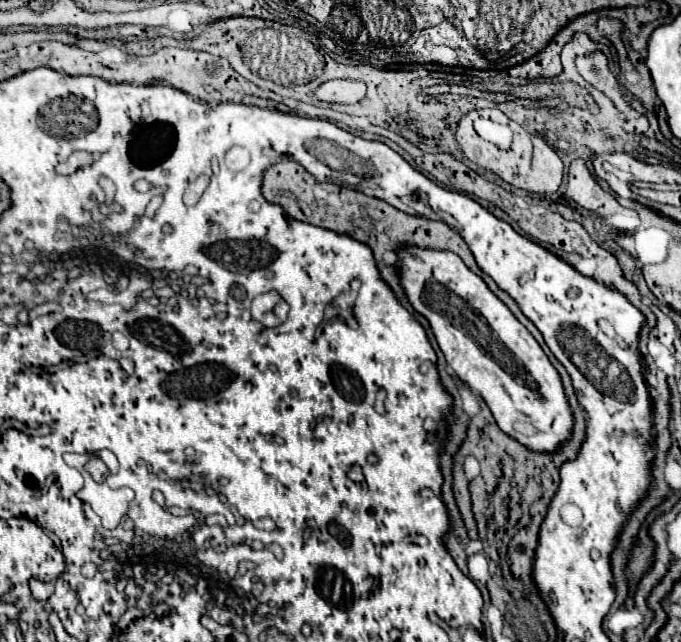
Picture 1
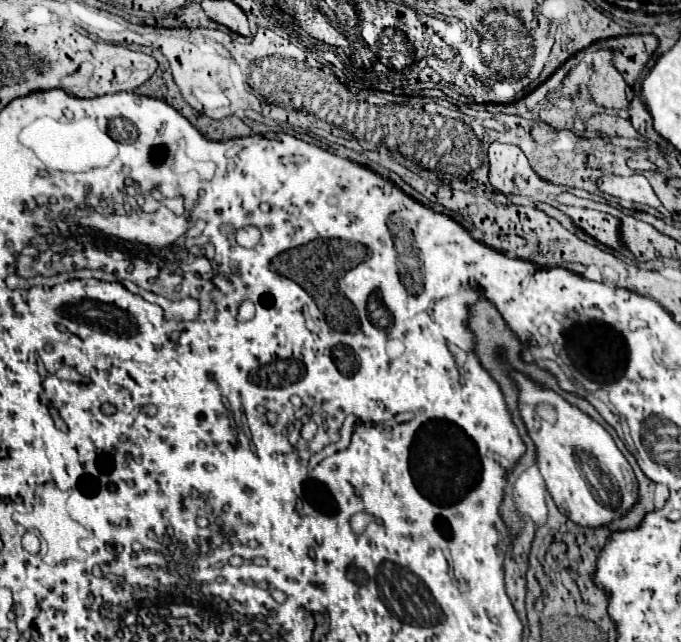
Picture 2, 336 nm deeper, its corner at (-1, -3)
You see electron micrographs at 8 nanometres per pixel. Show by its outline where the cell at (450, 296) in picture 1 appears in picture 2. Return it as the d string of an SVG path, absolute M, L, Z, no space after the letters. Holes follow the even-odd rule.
M522 374L512 378L520 388L520 414L536 444L538 470L558 510L584 528L604 528L626 516L638 502L638 480L612 436L552 390L540 388Z

